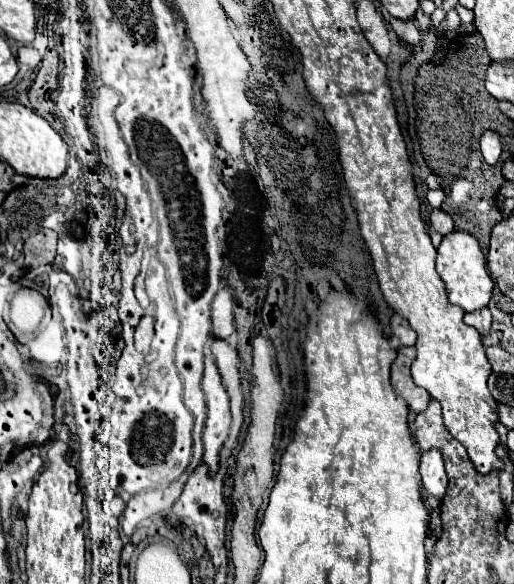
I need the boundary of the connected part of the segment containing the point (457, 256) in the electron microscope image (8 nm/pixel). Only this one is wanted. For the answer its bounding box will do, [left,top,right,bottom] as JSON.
[437,230,493,312]

